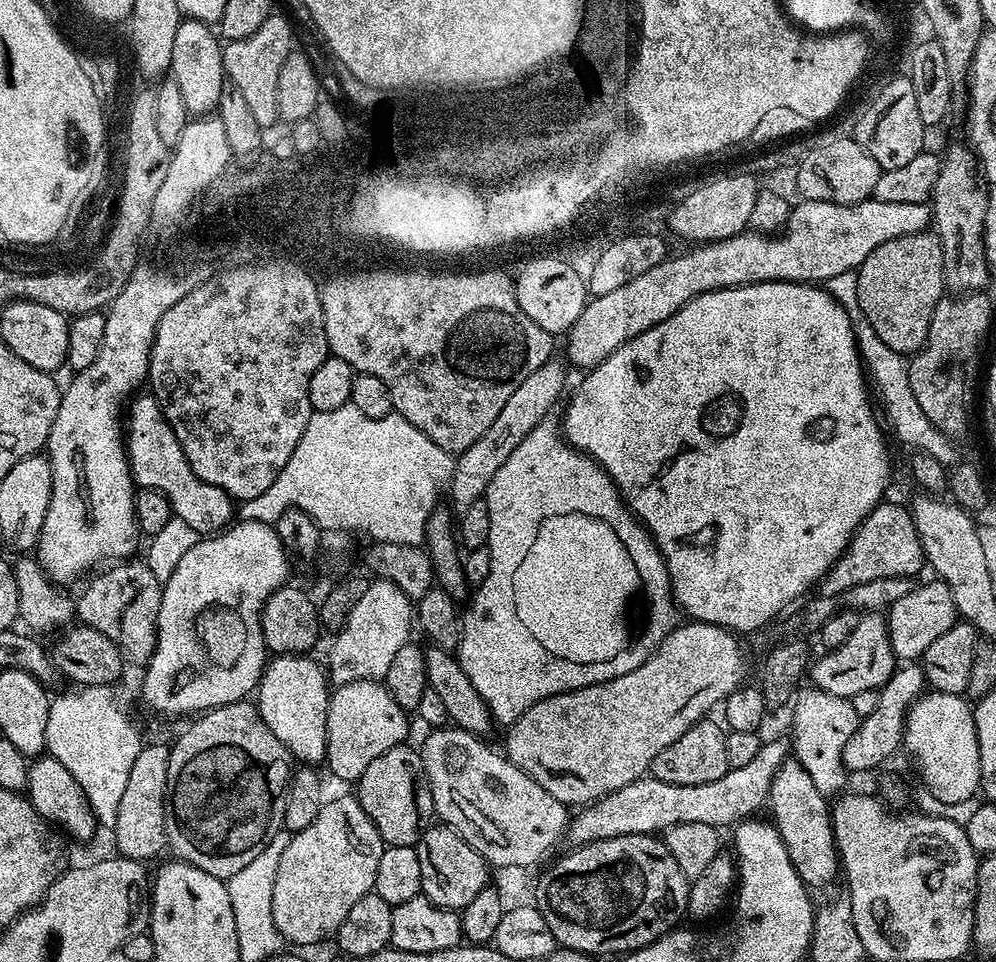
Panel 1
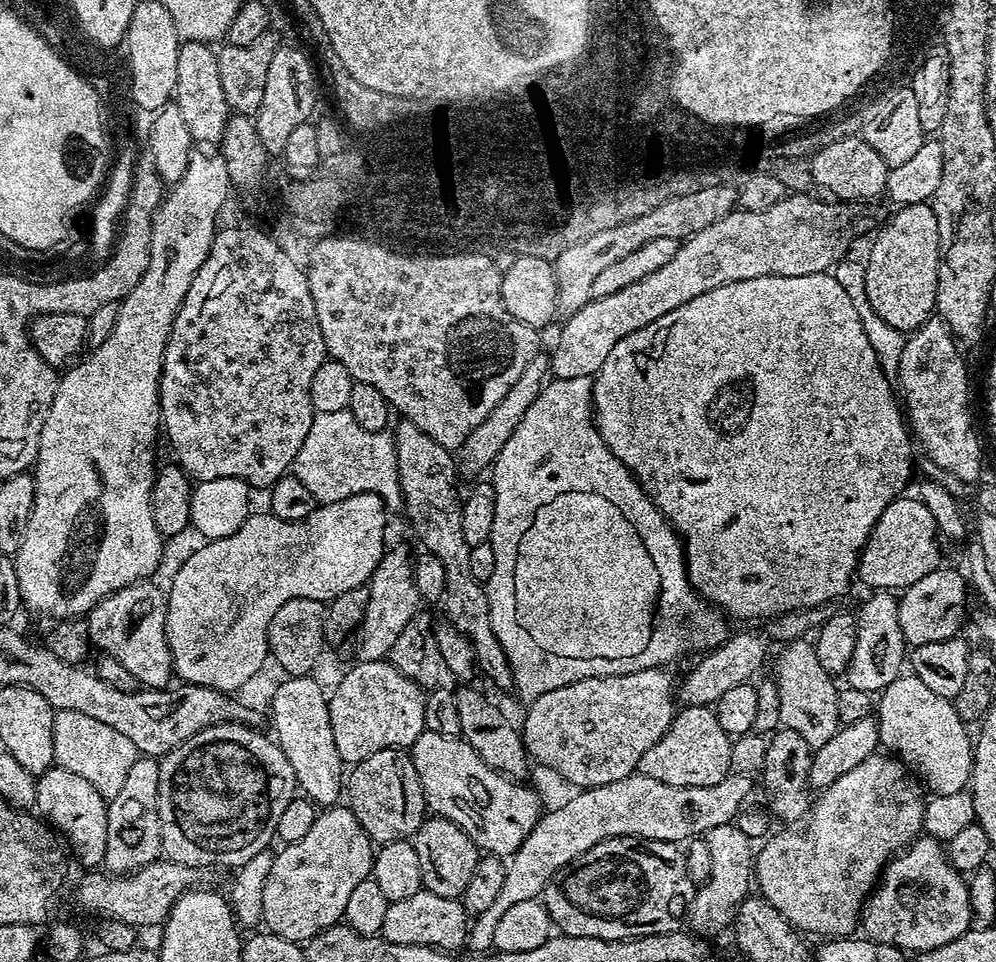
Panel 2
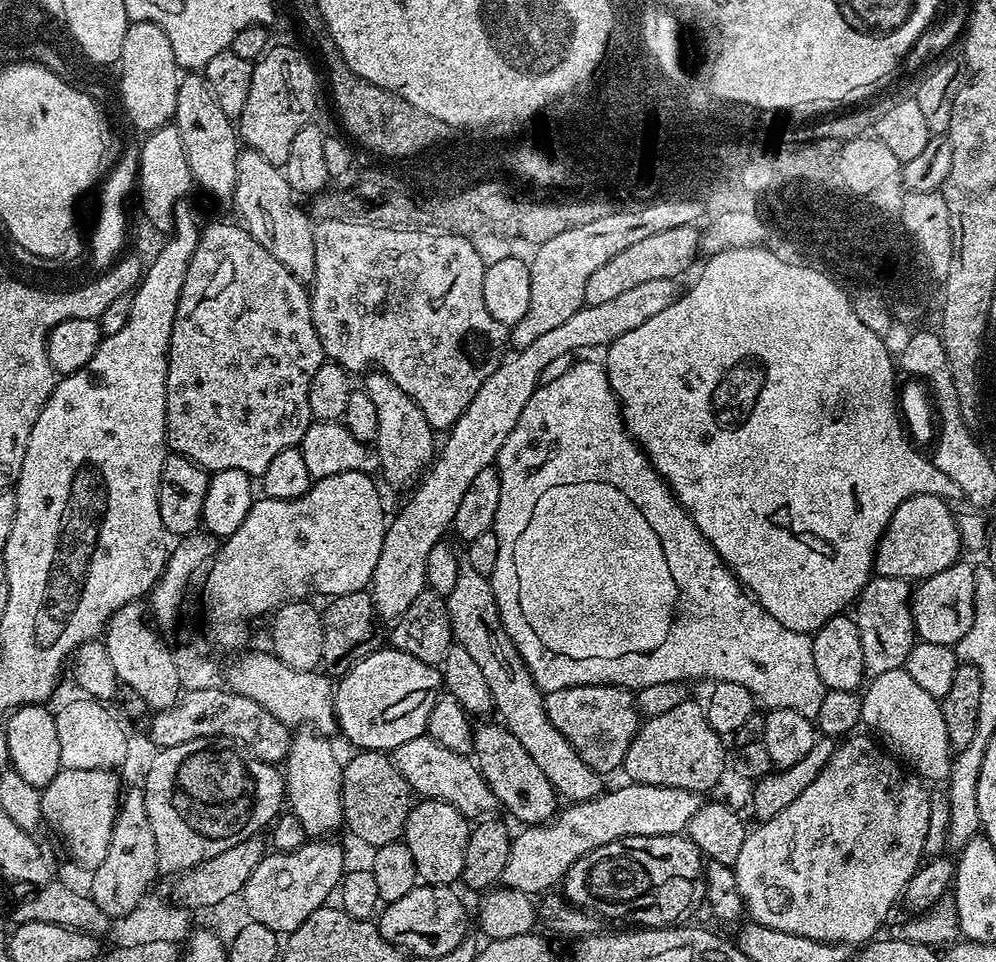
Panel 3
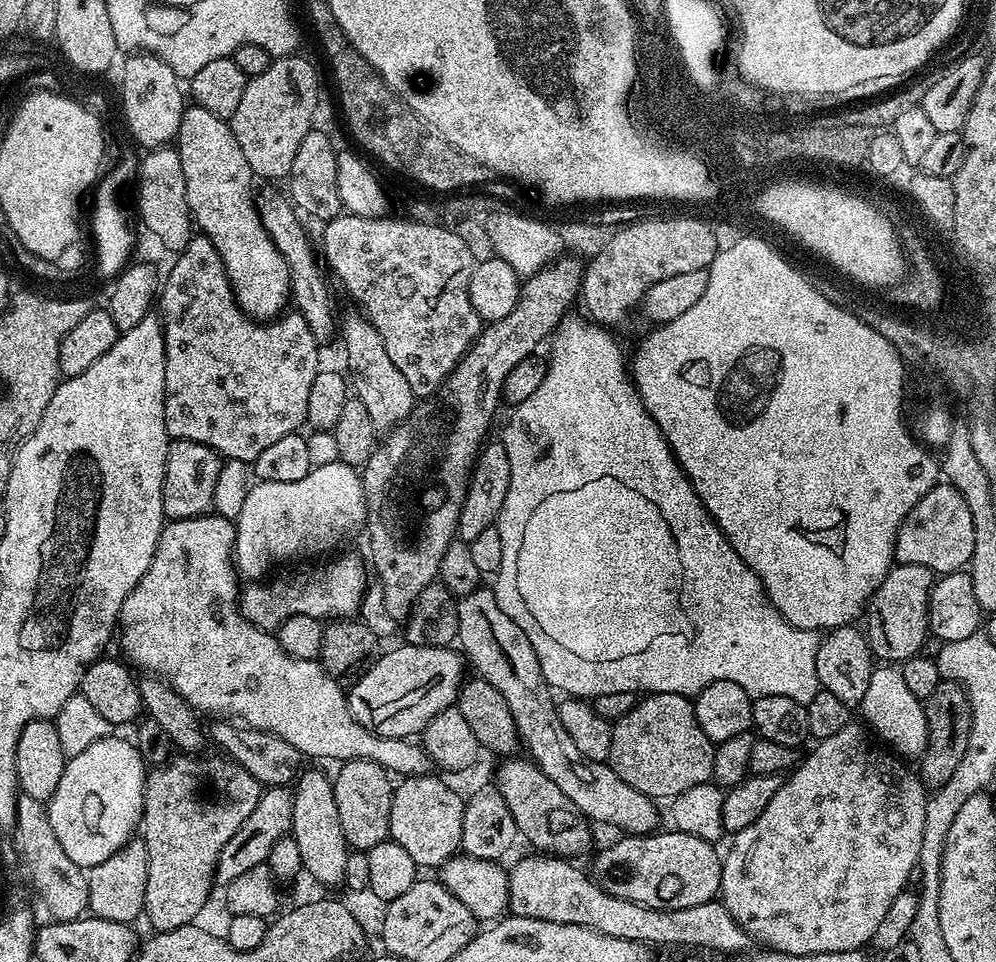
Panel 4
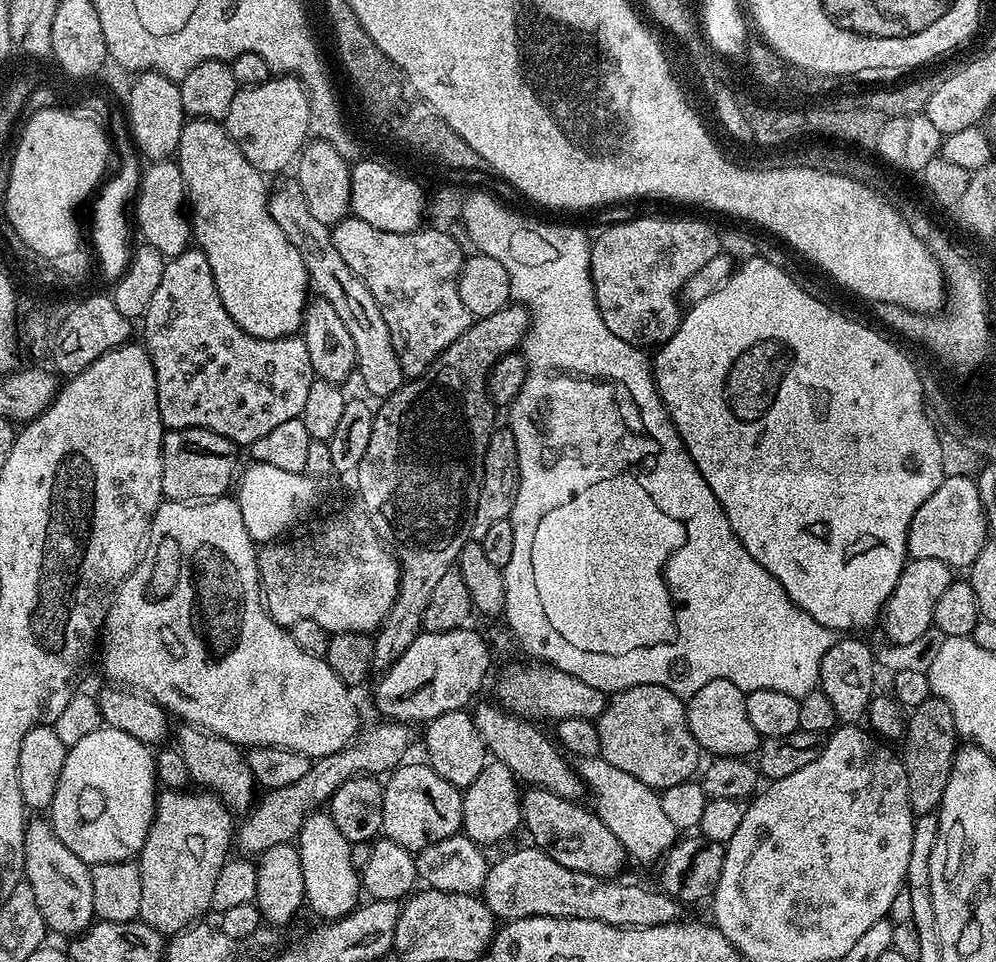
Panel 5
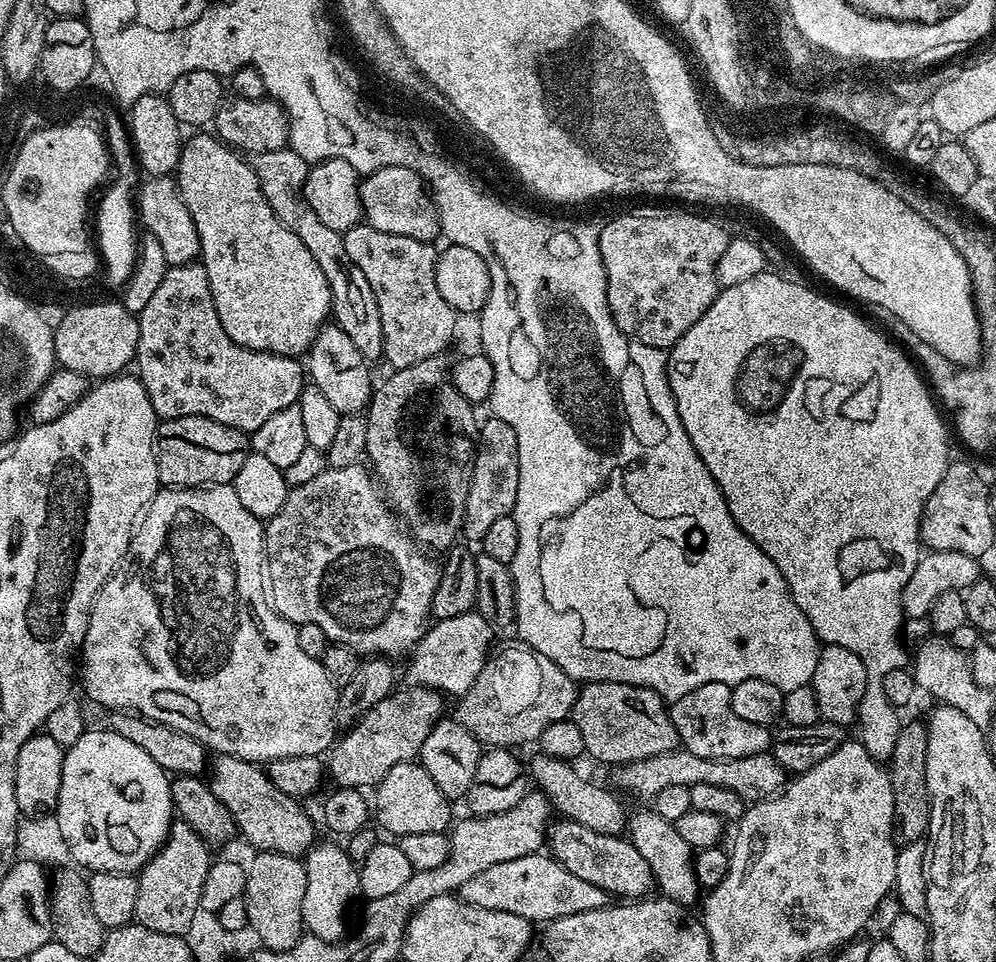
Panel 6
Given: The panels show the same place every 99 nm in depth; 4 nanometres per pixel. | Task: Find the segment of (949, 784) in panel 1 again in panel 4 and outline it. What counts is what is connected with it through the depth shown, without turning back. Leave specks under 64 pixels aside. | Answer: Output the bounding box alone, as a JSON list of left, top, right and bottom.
[858,667,928,758]

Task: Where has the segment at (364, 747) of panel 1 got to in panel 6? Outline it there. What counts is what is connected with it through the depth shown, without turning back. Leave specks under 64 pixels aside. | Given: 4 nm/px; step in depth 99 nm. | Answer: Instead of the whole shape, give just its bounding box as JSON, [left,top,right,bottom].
[407,610,494,698]

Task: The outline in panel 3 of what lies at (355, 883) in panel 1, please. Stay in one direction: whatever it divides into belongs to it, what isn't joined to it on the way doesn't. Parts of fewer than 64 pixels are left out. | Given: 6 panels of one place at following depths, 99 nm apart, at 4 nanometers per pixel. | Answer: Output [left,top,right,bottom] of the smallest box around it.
[241,840,346,934]

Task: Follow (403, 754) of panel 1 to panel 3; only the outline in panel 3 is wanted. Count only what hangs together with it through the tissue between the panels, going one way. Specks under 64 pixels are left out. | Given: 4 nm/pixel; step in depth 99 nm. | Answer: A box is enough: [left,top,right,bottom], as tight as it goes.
[342,750,414,850]

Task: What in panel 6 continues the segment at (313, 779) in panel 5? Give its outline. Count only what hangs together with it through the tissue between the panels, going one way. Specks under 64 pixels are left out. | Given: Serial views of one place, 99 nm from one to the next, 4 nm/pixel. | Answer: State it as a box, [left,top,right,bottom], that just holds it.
[326,688,445,789]

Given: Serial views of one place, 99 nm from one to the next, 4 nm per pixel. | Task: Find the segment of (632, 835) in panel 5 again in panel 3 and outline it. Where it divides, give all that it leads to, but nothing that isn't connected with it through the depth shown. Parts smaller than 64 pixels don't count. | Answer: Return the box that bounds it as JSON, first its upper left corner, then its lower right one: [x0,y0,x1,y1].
[446,563,605,802]

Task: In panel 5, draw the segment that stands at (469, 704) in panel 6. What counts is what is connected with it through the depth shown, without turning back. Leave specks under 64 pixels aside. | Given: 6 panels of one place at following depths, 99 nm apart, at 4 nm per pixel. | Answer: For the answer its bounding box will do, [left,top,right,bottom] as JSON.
[496,663,606,722]

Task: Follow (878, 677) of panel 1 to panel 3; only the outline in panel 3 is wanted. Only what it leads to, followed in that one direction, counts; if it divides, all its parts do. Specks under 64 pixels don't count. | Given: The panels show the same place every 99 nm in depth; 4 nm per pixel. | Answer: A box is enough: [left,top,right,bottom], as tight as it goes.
[854,575,918,677]

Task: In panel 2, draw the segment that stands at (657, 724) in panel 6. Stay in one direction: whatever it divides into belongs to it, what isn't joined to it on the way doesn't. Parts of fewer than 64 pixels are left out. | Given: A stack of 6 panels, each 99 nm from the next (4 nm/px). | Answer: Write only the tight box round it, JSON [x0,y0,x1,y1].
[639,707,733,786]

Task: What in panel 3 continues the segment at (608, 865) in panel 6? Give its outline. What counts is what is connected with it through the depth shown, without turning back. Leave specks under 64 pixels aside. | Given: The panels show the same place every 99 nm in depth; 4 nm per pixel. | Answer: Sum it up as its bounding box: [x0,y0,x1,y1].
[471,722,558,826]

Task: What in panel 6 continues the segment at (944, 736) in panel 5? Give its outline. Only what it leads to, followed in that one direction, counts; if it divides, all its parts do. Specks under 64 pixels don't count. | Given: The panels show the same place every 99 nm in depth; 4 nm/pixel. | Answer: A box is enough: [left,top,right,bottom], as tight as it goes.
[890,720,932,846]

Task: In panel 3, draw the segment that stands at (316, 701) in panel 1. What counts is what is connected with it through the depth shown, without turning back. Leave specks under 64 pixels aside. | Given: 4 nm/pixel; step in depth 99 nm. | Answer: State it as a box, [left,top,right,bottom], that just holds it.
[282,730,344,838]

